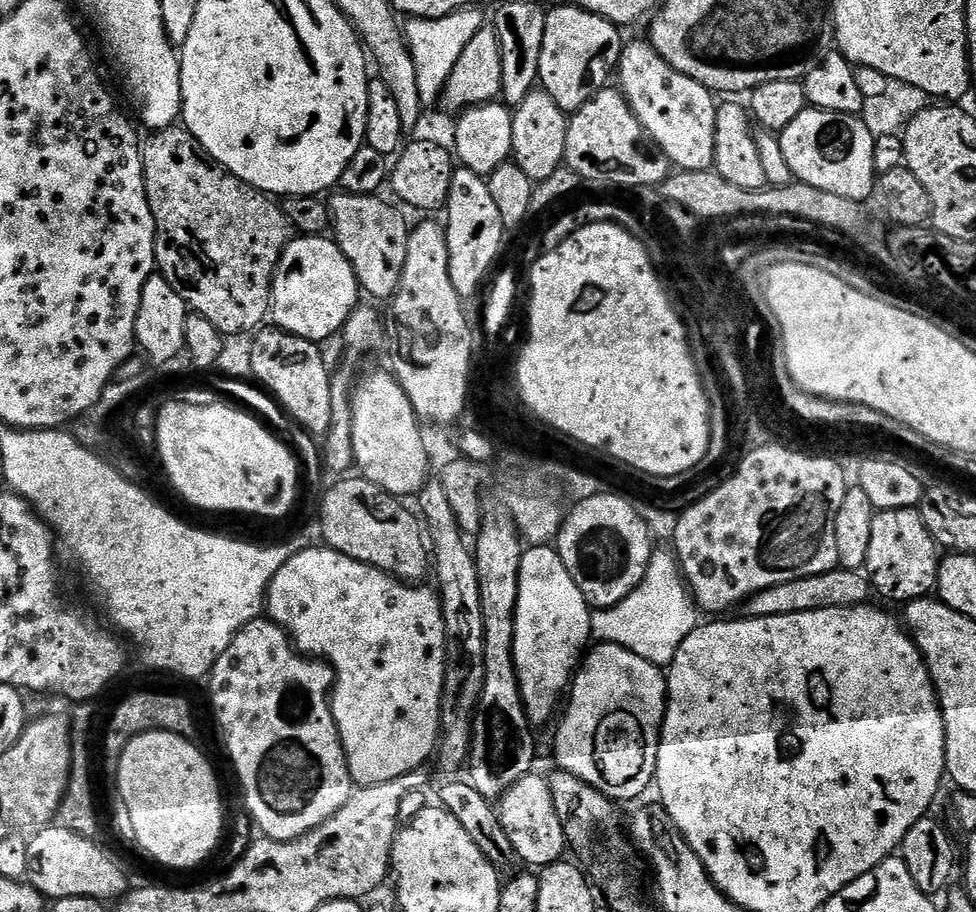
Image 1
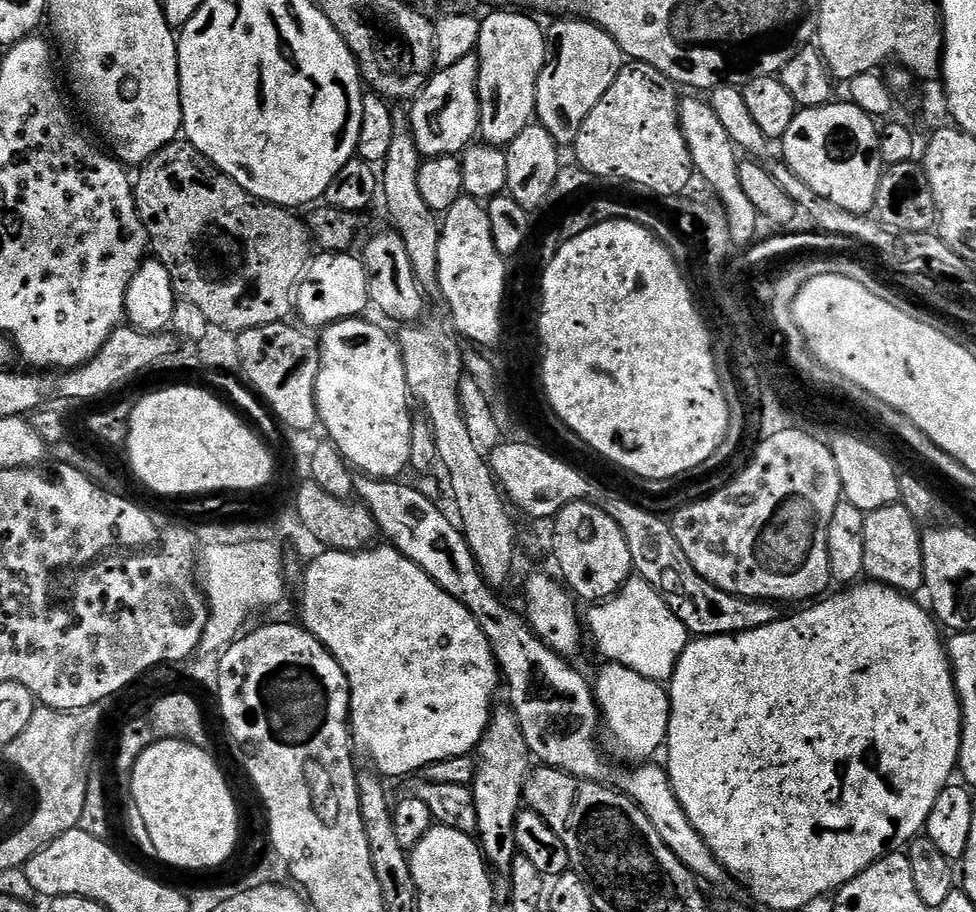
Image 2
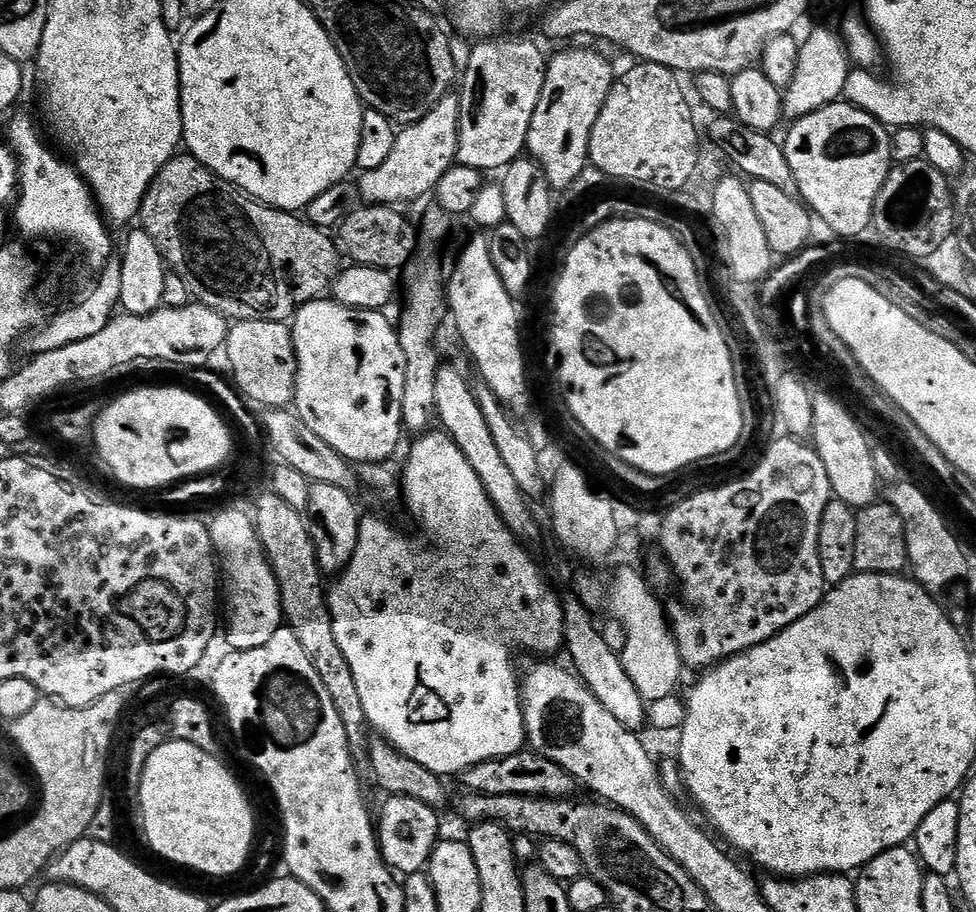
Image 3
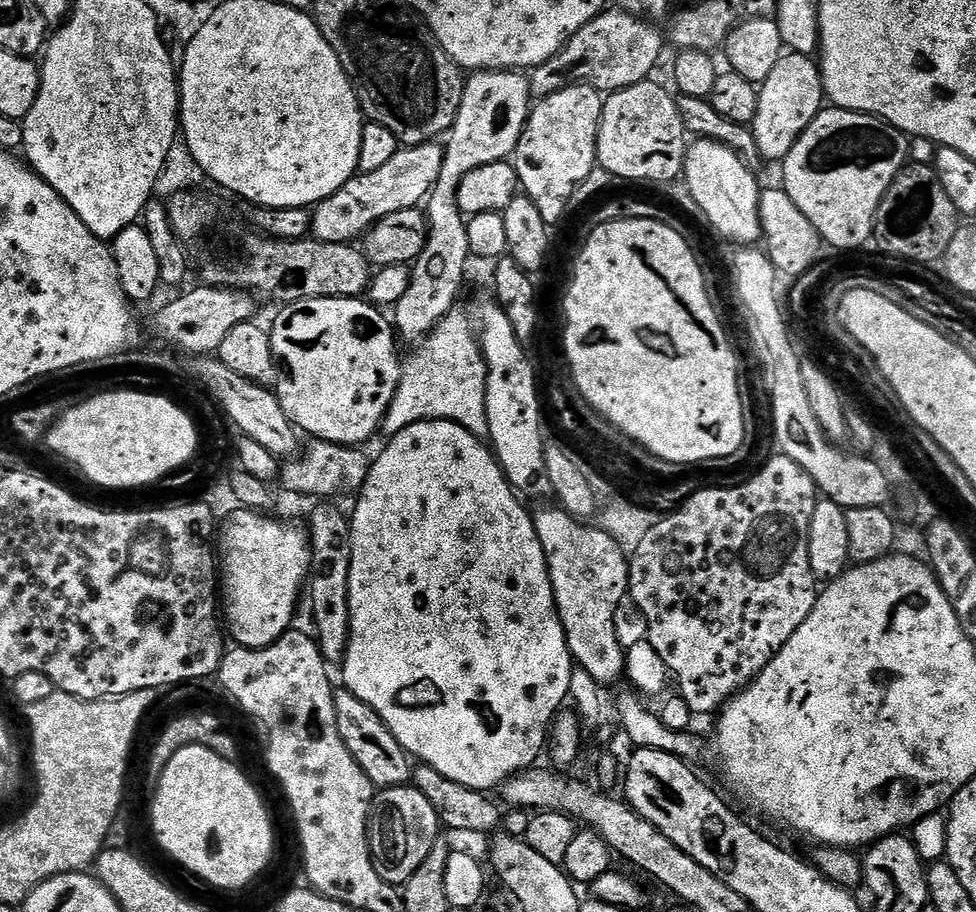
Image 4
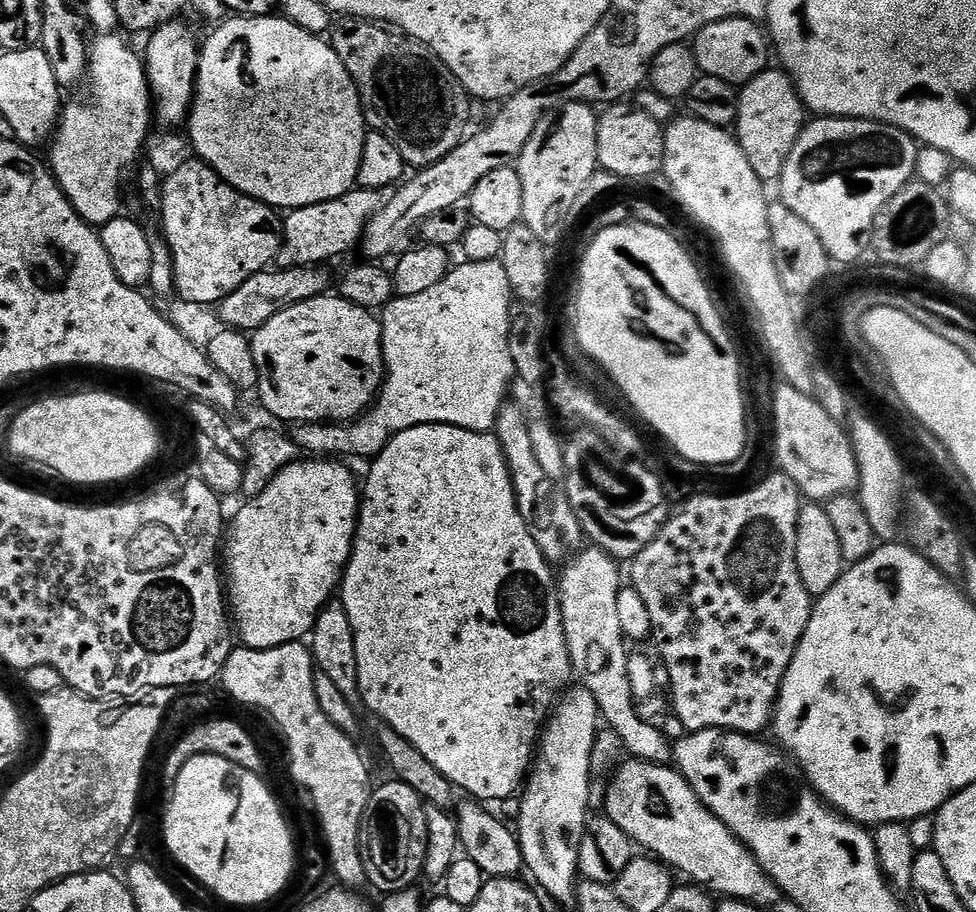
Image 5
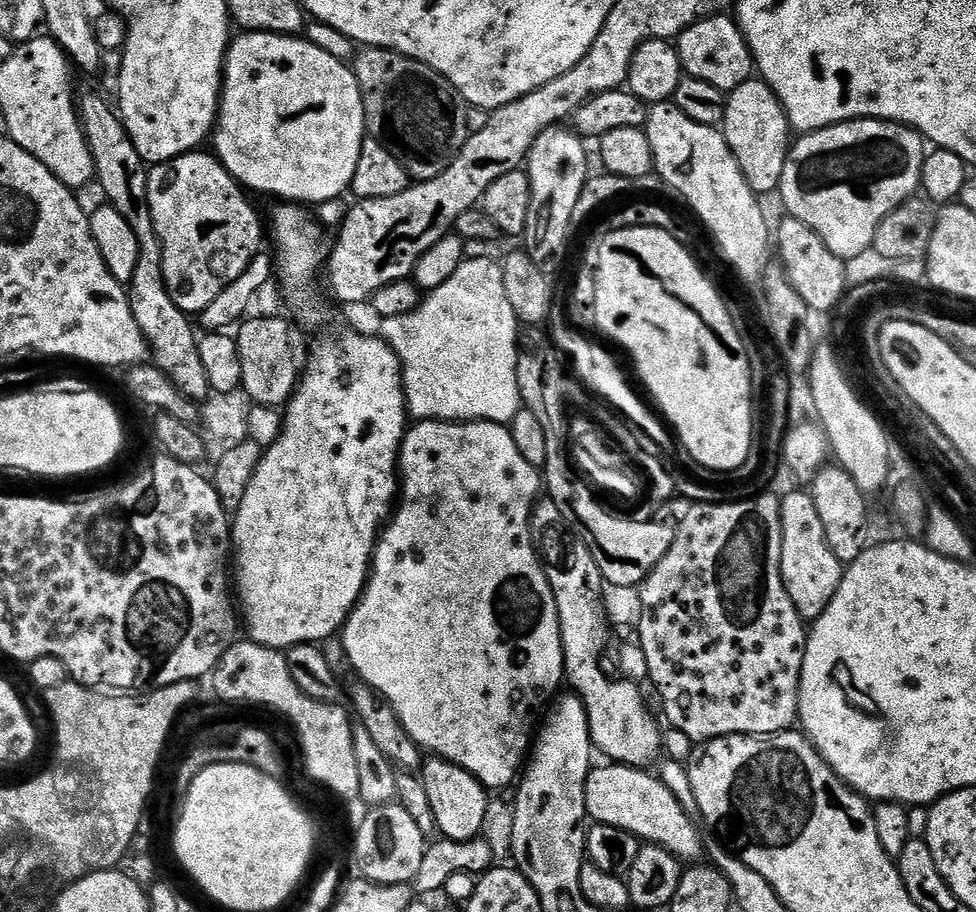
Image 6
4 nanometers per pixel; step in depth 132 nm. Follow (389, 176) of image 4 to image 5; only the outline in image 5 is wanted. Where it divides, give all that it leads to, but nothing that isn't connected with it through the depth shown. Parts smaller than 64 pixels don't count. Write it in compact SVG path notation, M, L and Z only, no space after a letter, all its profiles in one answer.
M357 187L340 195L338 199L314 203L289 211L283 219L283 244L275 258L275 265L281 269L317 267L326 261L350 251L363 239L365 226L374 213L389 200L389 191L374 191Z

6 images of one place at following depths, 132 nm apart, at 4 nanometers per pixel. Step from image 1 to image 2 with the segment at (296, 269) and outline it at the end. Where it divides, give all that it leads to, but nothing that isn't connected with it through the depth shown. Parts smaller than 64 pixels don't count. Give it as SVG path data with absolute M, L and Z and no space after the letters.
M326 251L313 255L294 297L295 311L298 316L300 312L305 320L303 323L309 329L323 330L340 320L351 320L359 317L364 307L369 307L368 269L359 255L352 255L348 252Z

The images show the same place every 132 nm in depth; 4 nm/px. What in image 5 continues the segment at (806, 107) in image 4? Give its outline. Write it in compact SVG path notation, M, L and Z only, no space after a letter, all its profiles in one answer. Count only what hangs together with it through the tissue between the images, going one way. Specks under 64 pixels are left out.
M775 67L765 68L739 89L738 118L734 125L735 138L746 154L751 169L762 181L780 178L790 158L790 150L794 150L800 133L806 127L806 109L794 82L787 72Z

